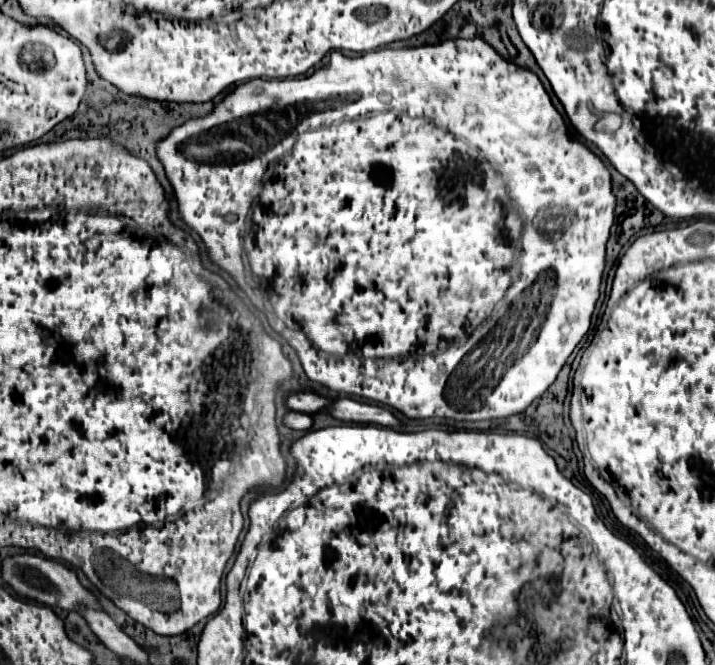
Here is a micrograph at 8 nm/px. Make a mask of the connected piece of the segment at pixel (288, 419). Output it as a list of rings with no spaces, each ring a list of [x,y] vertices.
[[[289,412],[285,416],[285,424],[293,430],[311,430],[313,418],[309,414],[303,414],[303,412]]]

